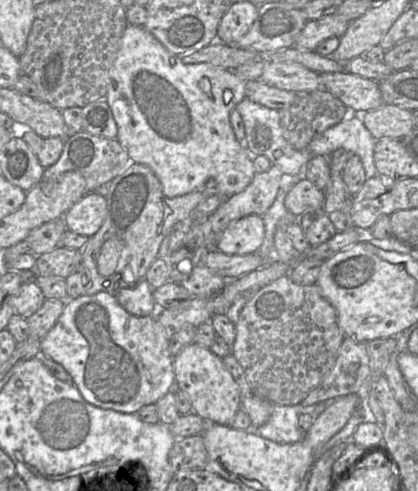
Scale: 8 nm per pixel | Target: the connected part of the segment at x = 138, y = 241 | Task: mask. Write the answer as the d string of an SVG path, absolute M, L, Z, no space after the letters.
M131 164L131 166L121 175L115 177L107 184L108 212L100 229L91 237L81 250L81 264L87 269L90 279L90 286L84 295L94 295L98 292L108 292L116 297L120 289L120 280L112 282L112 276L105 278L99 274L97 261L103 244L108 239L117 239L123 242L123 251L119 263L131 268L128 276L124 275L125 282L135 281L135 286L139 281L134 280L137 271L140 272L142 279L154 261L158 258L160 246L164 238L170 235L170 229L180 221L189 221L192 211L197 205L207 197L215 195L215 189L200 189L189 194L166 198L162 191L162 185L152 171L143 164Z

